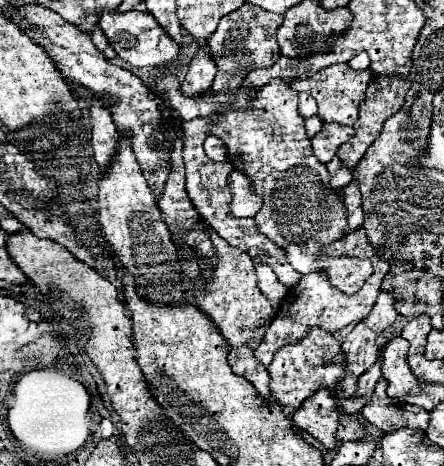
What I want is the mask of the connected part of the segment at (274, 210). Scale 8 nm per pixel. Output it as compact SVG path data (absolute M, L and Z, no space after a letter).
M172 73L156 77L152 91L166 95L164 99L168 99L168 107L172 107L182 121L210 117L218 111L210 135L224 143L228 161L250 179L254 193L264 201L262 209L254 217L258 231L286 251L288 263L296 267L298 273L306 275L324 271L332 287L347 296L364 285L368 275L374 271L370 259L326 253L326 247L346 235L346 211L342 195L330 187L326 165L312 153L304 119L298 113L298 91L282 79L272 79L258 89L250 89L250 85L242 81L240 87L232 89L234 101L230 105L228 89L218 93L208 89L196 97L184 95L178 77Z

